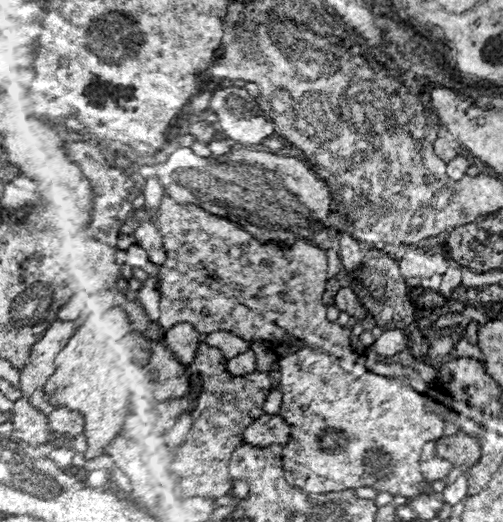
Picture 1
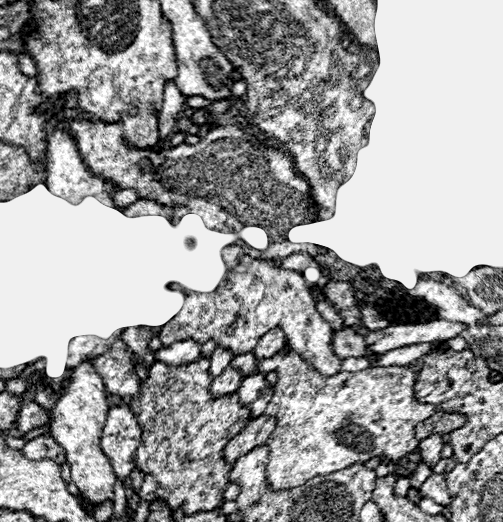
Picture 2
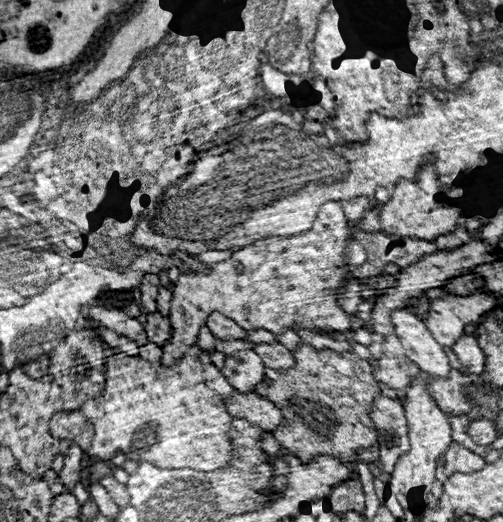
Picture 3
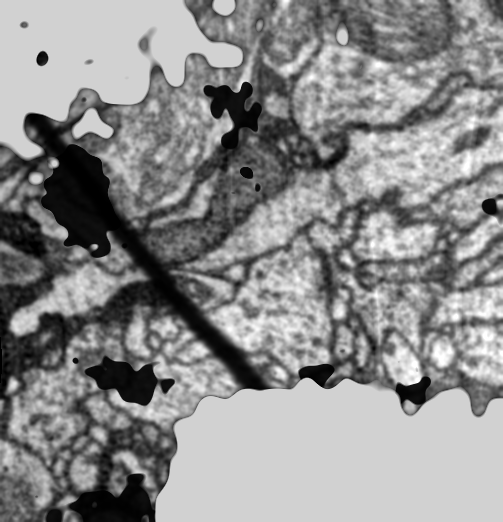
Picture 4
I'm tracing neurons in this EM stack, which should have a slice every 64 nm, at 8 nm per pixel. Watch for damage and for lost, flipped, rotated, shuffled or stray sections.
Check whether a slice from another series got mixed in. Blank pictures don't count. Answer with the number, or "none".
none

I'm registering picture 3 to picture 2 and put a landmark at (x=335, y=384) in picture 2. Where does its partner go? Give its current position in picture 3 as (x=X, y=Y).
(x=163, y=374)

